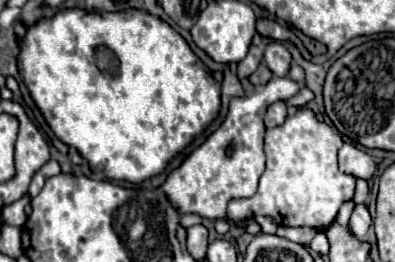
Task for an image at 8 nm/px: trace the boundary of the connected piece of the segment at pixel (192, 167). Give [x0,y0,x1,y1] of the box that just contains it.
[162,77,300,233]

